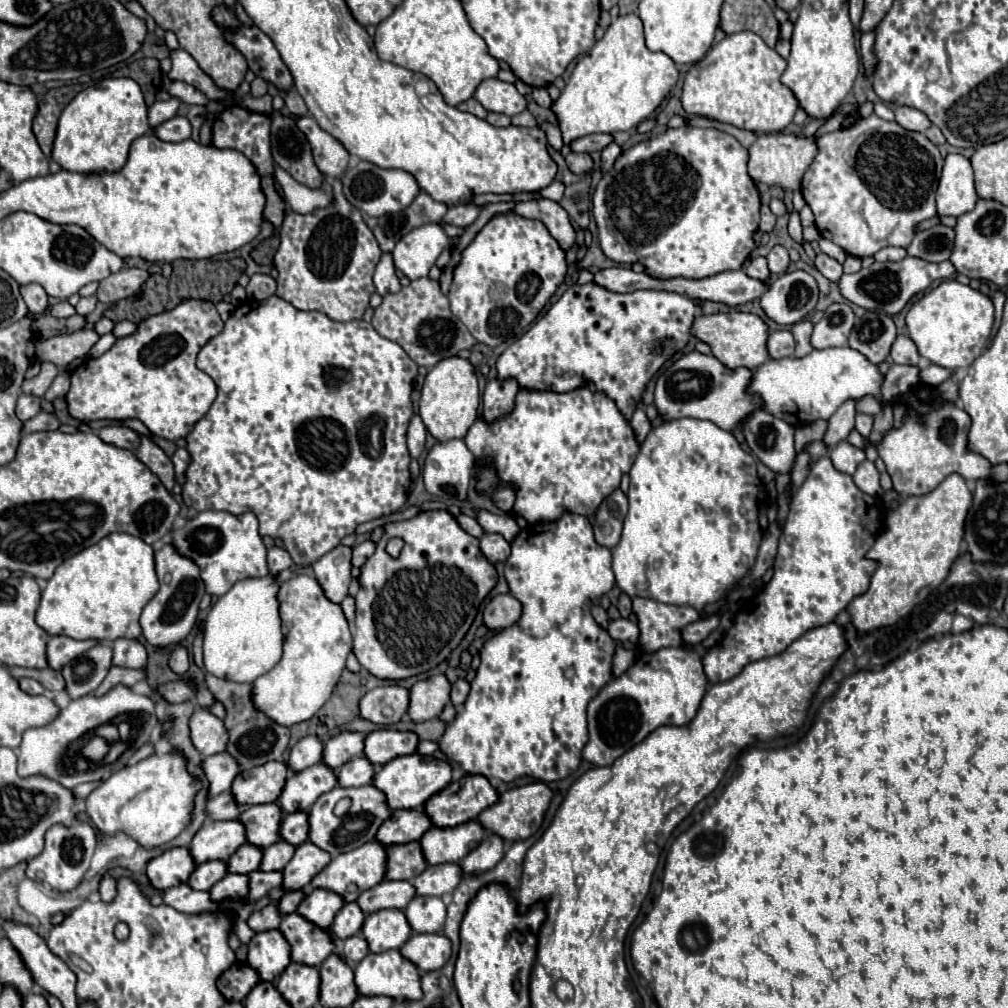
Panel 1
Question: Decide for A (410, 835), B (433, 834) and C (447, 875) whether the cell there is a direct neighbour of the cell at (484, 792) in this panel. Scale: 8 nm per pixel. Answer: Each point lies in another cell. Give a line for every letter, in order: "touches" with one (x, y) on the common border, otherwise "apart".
A: touches (427, 816)
B: touches (453, 826)
C: apart

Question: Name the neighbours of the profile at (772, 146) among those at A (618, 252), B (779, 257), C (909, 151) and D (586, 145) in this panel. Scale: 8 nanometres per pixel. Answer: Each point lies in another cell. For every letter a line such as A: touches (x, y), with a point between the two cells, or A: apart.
A: touches (746, 167)
B: apart
C: touches (809, 164)
D: apart

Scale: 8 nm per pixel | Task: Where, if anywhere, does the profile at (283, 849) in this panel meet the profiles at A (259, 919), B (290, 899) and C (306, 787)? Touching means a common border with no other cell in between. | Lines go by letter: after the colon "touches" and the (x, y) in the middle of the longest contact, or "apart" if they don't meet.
A: apart
B: apart
C: apart

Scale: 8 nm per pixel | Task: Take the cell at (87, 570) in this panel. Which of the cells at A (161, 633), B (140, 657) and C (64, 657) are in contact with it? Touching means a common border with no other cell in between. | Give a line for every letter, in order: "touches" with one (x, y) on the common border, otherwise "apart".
A: touches (153, 596)
B: touches (126, 638)
C: touches (74, 638)

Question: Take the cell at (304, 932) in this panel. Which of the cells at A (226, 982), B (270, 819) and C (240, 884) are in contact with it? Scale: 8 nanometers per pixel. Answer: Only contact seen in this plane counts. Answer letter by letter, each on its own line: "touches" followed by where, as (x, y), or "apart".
A: apart
B: apart
C: apart

